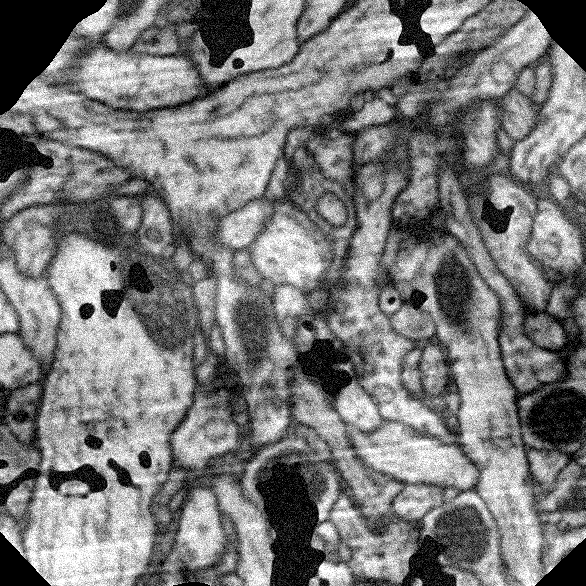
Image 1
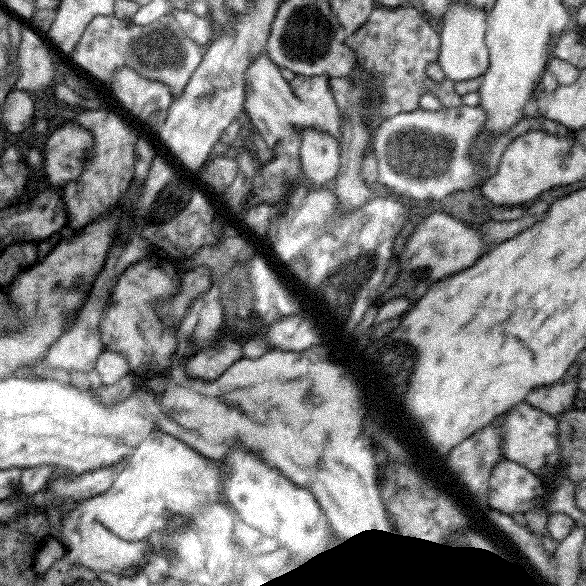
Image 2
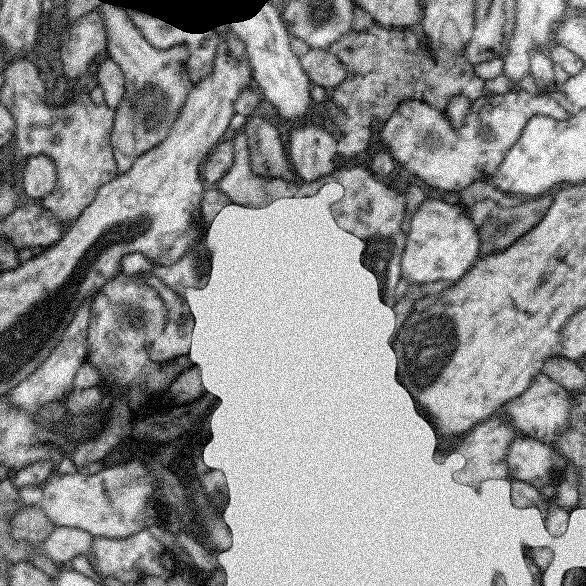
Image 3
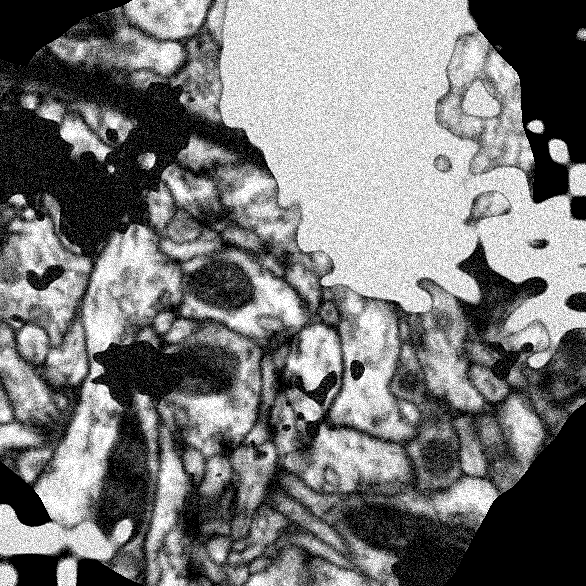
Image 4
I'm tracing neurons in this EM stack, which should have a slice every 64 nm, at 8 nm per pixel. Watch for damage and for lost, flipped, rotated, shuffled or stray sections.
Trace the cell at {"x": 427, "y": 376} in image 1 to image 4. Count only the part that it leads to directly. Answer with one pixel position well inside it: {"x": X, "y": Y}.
{"x": 162, "y": 208}

